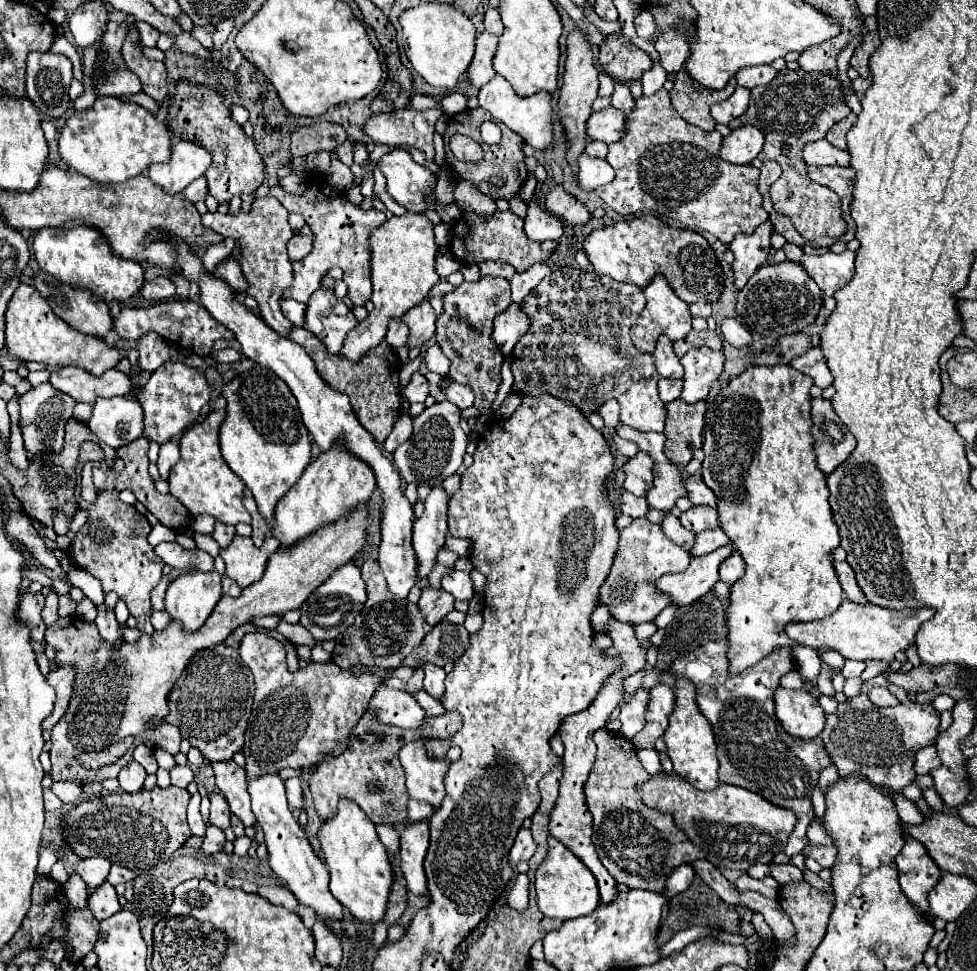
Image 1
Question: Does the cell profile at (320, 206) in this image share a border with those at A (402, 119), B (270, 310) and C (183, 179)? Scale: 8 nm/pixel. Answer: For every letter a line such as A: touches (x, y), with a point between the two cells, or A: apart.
A: apart
B: touches (291, 281)
C: apart

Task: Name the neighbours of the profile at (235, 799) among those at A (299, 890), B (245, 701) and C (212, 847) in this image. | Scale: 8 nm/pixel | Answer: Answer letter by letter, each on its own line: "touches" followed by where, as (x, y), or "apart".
A: touches (251, 807)
B: touches (220, 760)
C: apart

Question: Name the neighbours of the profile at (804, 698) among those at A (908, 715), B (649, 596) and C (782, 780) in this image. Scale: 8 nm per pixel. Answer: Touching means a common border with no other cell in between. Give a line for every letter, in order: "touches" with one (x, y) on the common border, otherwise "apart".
A: touches (823, 727)
B: apart
C: touches (780, 722)

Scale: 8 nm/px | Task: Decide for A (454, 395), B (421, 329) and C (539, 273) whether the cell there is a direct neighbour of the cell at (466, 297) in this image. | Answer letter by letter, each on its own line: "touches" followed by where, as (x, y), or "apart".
A: touches (467, 386)
B: touches (435, 325)
C: touches (510, 290)

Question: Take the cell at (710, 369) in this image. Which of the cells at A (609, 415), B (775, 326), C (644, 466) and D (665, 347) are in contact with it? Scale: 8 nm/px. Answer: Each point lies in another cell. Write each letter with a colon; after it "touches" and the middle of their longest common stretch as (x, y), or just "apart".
A: apart
B: apart
C: apart
D: touches (682, 367)

